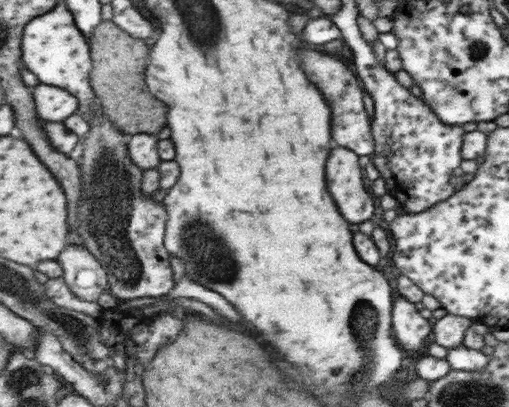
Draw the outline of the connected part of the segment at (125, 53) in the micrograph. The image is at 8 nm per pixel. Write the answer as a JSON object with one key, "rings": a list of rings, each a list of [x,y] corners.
{"rings":[[[105,20],[92,34],[93,39],[93,89],[103,99],[103,109],[107,117],[119,125],[119,130],[127,136],[139,133],[157,135],[167,125],[169,107],[151,95],[145,83],[145,71],[149,61],[149,47],[145,41],[132,37],[117,23]]]}

